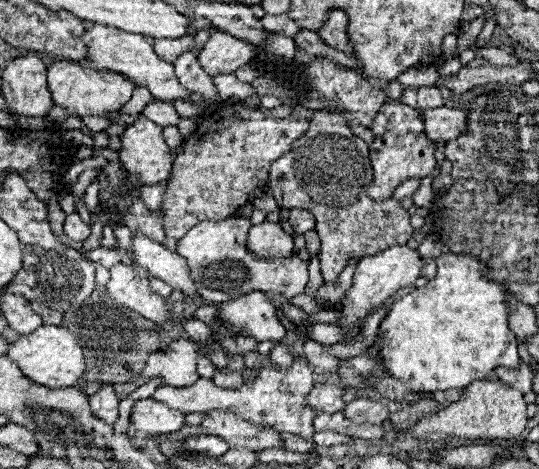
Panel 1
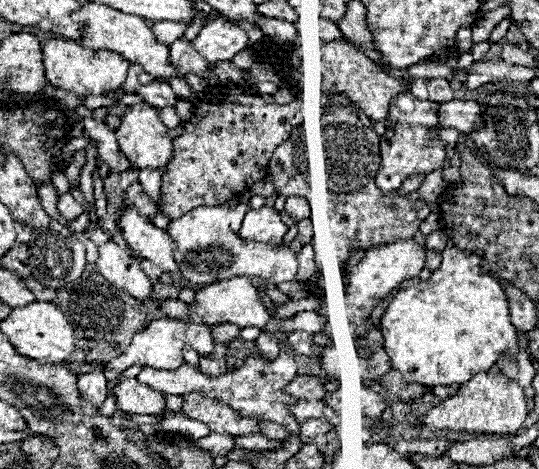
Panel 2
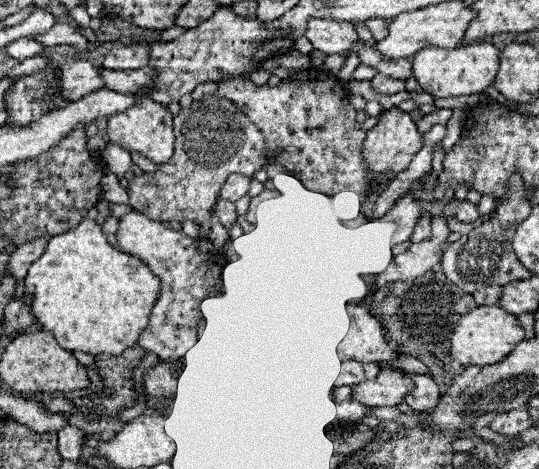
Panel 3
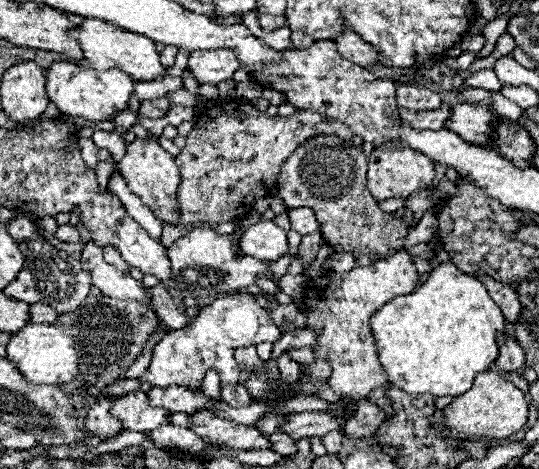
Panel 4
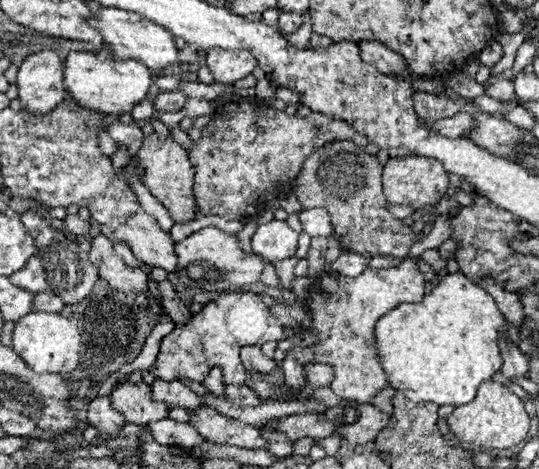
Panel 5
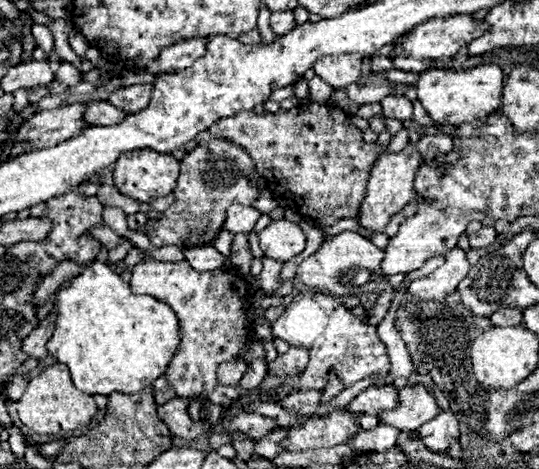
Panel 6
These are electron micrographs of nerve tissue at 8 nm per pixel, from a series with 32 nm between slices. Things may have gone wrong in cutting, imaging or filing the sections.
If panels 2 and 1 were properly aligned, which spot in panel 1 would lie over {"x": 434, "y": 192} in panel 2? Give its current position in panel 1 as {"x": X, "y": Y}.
{"x": 426, "y": 200}

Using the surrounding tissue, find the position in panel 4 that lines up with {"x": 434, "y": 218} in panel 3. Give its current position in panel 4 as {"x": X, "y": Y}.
{"x": 102, "y": 240}

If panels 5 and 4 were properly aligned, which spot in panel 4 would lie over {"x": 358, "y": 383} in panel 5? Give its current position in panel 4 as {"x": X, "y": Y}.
{"x": 354, "y": 379}

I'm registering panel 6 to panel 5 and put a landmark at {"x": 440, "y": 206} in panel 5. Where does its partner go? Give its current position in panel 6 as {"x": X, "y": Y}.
{"x": 119, "y": 195}

